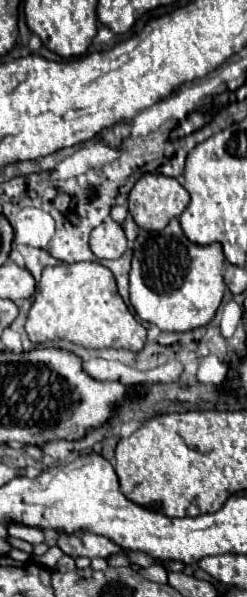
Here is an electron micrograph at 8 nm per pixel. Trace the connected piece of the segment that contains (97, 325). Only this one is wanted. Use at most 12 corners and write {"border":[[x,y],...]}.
{"border":[[99,262],[47,266],[35,344],[139,352],[147,330]]}

